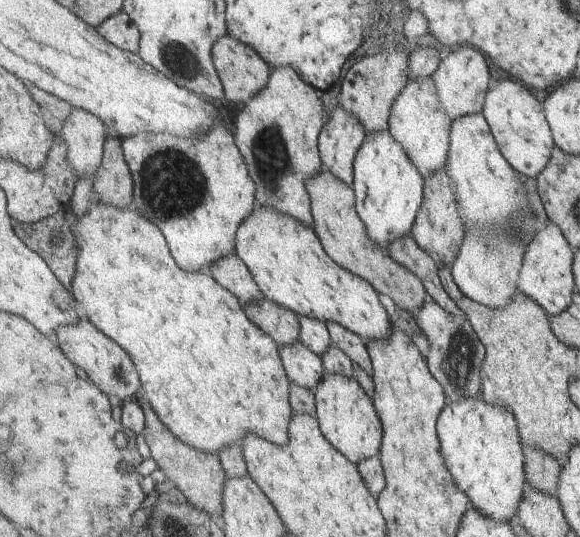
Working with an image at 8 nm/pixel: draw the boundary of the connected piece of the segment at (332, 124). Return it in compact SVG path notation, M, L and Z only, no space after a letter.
M339 104L320 135L319 151L324 167L349 187L354 186L354 162L366 138L363 123Z

